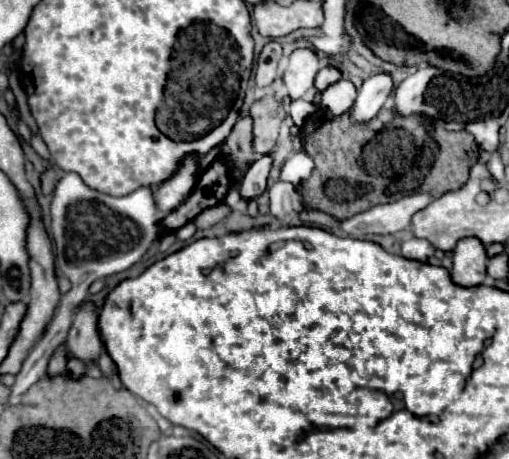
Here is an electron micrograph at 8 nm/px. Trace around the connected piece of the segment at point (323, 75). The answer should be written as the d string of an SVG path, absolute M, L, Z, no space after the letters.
M325 66L319 70L317 74L317 80L315 80L315 88L319 92L323 92L329 84L335 84L337 80L341 80L341 72L335 68L335 66Z

